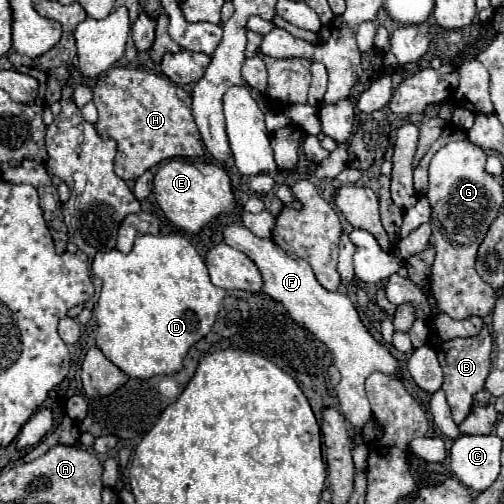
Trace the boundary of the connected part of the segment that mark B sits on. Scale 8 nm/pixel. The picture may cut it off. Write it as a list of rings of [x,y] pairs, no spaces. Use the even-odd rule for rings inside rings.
[[[487,328],[479,336],[447,340],[437,348],[439,364],[443,368],[443,390],[447,394],[447,404],[451,408],[455,424],[461,424],[473,410],[473,396],[483,390],[489,374],[489,354],[491,354],[491,334]]]

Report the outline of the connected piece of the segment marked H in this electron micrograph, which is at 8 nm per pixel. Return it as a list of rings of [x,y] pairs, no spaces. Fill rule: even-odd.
[[[115,66],[97,80],[93,104],[99,110],[97,132],[117,143],[114,171],[123,180],[135,180],[167,158],[203,156],[201,136],[191,114],[191,96],[165,76]]]

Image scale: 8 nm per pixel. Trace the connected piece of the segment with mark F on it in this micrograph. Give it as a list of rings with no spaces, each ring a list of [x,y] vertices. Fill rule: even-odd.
[[[243,224],[227,226],[223,232],[223,240],[229,246],[237,248],[239,252],[247,254],[257,264],[257,268],[261,270],[263,280],[265,280],[263,292],[267,296],[271,296],[273,300],[281,302],[285,306],[285,310],[289,312],[289,316],[297,324],[305,326],[315,338],[319,338],[331,350],[335,366],[341,372],[341,382],[337,384],[337,398],[341,404],[341,414],[355,428],[363,428],[371,420],[371,408],[369,408],[369,400],[365,396],[365,380],[373,372],[383,372],[383,374],[389,374],[389,376],[401,380],[403,372],[399,368],[397,358],[387,350],[385,344],[381,344],[379,340],[375,340],[369,334],[369,330],[363,326],[359,312],[353,306],[353,302],[349,300],[349,296],[345,296],[341,292],[325,290],[317,282],[311,266],[303,258],[281,250],[273,240],[255,236]]]

